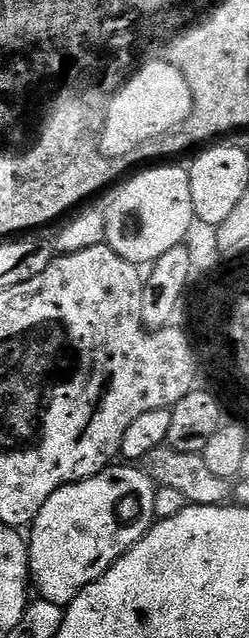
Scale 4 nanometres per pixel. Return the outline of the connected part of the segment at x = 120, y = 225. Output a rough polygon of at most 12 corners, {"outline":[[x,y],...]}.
{"outline":[[147,166],[109,192],[106,246],[155,263],[196,223],[189,170]]}

